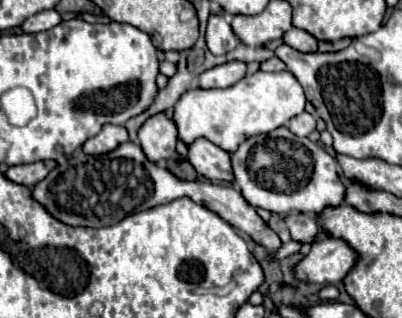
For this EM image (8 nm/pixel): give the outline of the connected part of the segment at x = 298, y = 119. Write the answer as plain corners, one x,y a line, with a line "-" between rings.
301,112
297,116
293,116
293,120
289,122
289,130
295,136
309,136
315,130
315,118
309,112

